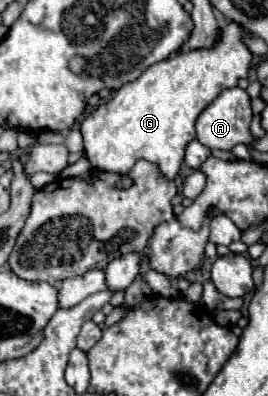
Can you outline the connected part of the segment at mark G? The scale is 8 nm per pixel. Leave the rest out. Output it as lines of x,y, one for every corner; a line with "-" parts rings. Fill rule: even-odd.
226,22
226,26
220,30
220,42
212,50
186,50
176,52
168,60
162,60
154,66
150,66
140,78
124,84
120,90
116,90
114,98
100,104
90,116
82,122
82,136
84,136
84,148
86,158
90,160
92,168
112,172
112,174
128,174
130,168
138,160
148,160
158,166
158,170
168,178
174,180
182,162
184,162
184,150
190,140
196,138
194,122
200,116
200,112
226,88
234,88
240,78
248,76
252,54
242,42
244,30
234,24

